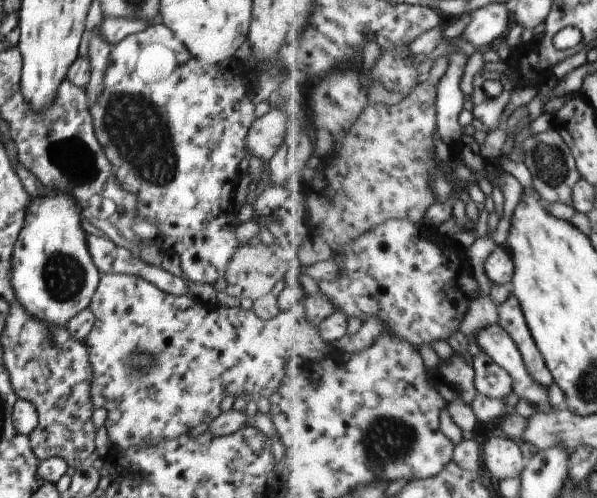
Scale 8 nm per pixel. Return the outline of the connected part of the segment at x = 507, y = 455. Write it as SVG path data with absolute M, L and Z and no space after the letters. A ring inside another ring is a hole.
M509 436L492 437L482 442L482 460L497 480L522 475L529 460L523 455L520 444L521 441Z

